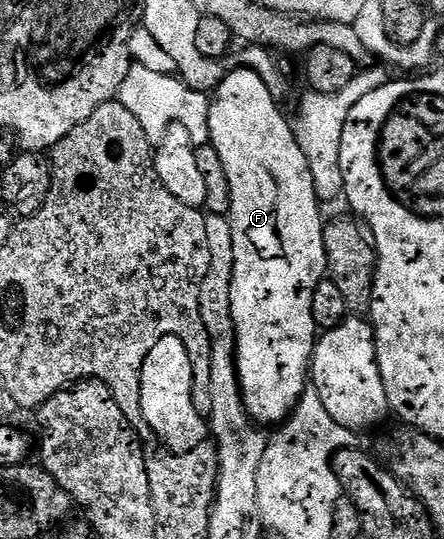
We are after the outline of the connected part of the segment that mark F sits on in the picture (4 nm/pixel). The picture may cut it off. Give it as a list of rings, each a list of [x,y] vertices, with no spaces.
[[[240,66],[236,71],[229,72],[220,82],[220,86],[214,89],[210,102],[210,113],[208,114],[210,143],[213,144],[216,154],[220,154],[220,162],[224,162],[224,174],[228,174],[228,186],[232,190],[232,206],[228,213],[228,219],[232,230],[232,246],[234,247],[234,277],[232,278],[230,297],[232,298],[234,341],[238,343],[236,353],[238,385],[242,388],[242,402],[251,420],[259,425],[270,424],[269,426],[281,424],[294,411],[295,406],[298,405],[298,399],[306,393],[316,343],[316,329],[312,318],[312,294],[318,283],[327,275],[324,234],[322,233],[324,219],[322,220],[322,212],[318,209],[320,201],[316,194],[316,186],[312,182],[312,170],[308,166],[308,158],[304,158],[304,150],[300,150],[291,121],[289,119],[286,121],[285,114],[278,108],[281,108],[279,101],[274,100],[268,86],[264,86],[264,78],[260,78],[260,74],[256,74],[251,68]]]

